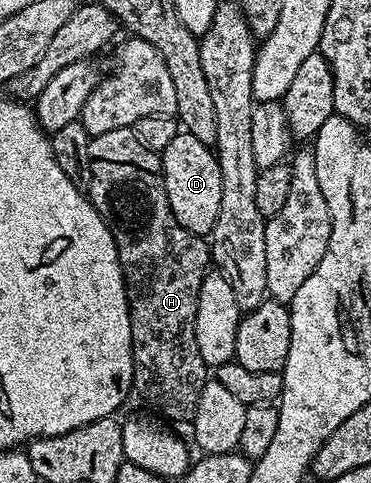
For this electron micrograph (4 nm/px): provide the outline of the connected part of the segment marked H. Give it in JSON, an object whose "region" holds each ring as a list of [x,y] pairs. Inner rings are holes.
{"region":[[[133,129],[93,135],[84,154],[88,159],[89,178],[91,174],[88,197],[112,232],[122,265],[122,278],[126,281],[135,364],[133,389],[137,393],[139,390],[147,402],[145,405],[163,419],[171,423],[193,419],[200,392],[208,381],[208,368],[200,356],[200,348],[196,348],[196,300],[200,284],[212,262],[207,239],[176,224],[176,216],[172,216],[168,192],[164,188],[159,151],[144,148],[144,144],[136,140]]]}

